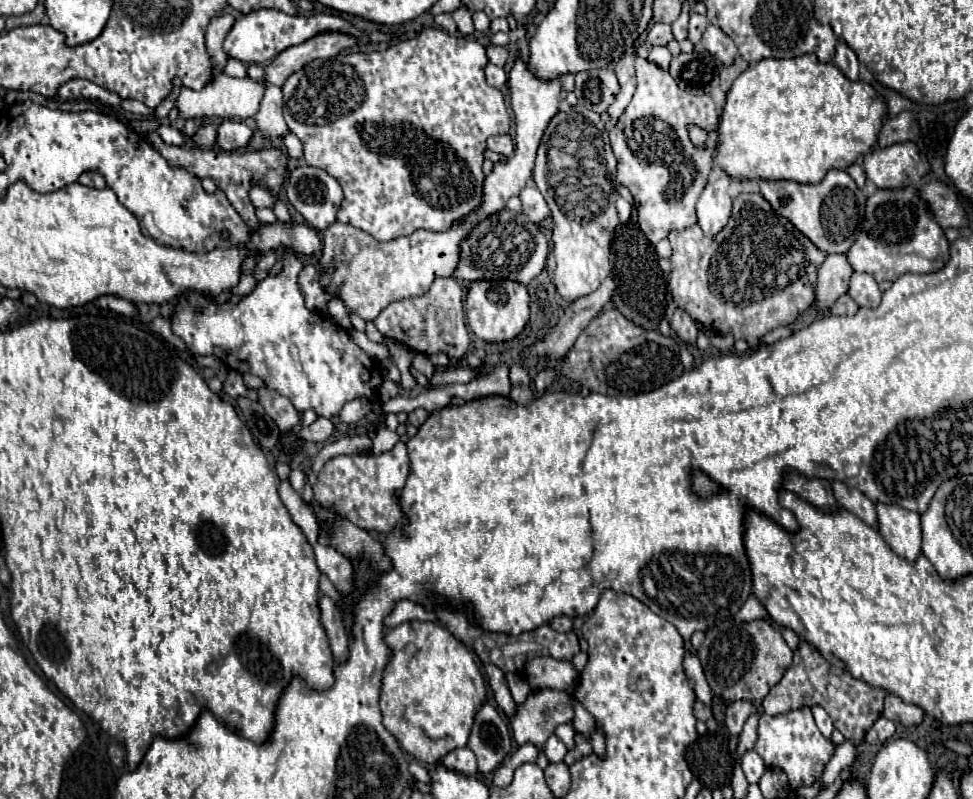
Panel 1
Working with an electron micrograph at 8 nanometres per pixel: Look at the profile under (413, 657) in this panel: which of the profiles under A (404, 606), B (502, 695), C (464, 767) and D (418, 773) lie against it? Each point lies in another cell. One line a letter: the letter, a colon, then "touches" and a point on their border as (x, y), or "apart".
A: touches (412, 620)
B: touches (486, 684)
C: touches (451, 750)
D: touches (421, 762)

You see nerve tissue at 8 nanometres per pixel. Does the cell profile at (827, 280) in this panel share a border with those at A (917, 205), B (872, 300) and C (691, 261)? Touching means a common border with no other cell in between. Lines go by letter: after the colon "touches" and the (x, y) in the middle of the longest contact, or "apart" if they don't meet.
A: touches (849, 263)
B: touches (848, 282)
C: touches (816, 278)

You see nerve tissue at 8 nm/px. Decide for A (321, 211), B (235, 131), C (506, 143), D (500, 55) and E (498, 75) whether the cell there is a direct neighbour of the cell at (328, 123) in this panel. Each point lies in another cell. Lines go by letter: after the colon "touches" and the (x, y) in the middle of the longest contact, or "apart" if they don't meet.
A: touches (333, 178)
B: apart
C: touches (492, 136)
D: touches (486, 54)
E: touches (485, 78)

